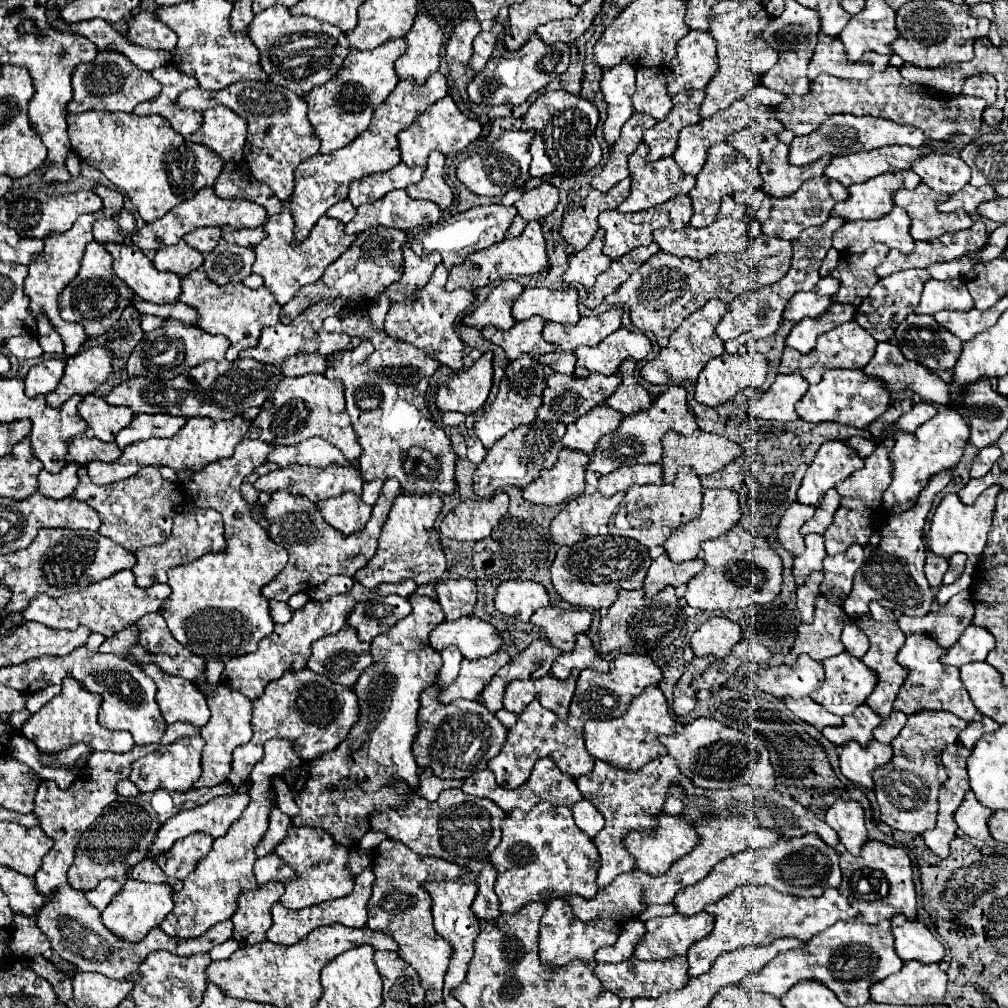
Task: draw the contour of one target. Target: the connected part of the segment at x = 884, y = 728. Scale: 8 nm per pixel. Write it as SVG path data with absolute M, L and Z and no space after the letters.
M892 711L892 715L888 719L884 719L884 723L876 729L874 739L882 741L882 743L890 743L900 733L904 723L906 723L906 715L902 711Z

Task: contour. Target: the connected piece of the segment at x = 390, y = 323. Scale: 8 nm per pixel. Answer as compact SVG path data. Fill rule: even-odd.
M438 265L428 281L428 285L418 293L416 299L406 299L402 303L392 303L390 311L386 315L386 333L422 349L428 357L438 361L440 365L448 365L454 371L462 369L462 359L464 359L464 343L458 337L454 329L454 319L458 313L462 313L468 305L474 303L476 295L474 291L446 291L444 283L448 279L448 269L444 265Z

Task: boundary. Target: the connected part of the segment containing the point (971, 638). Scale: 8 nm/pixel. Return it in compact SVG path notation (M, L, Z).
M970 625L960 639L946 651L942 657L944 665L956 665L962 667L972 661L984 661L986 655L996 647L996 641L992 639L990 631L984 631L984 627Z

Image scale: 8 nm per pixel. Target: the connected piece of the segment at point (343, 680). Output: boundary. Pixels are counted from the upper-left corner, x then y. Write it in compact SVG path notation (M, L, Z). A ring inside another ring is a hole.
M348 625L336 635L312 643L312 657L308 659L308 669L344 687L354 687L362 671L370 665L370 643L356 639L356 631Z

